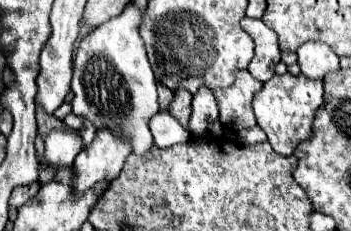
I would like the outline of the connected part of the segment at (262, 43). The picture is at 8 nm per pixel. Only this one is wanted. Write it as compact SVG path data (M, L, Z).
M245 17L241 27L251 35L255 41L255 57L251 59L247 71L259 81L267 81L275 75L275 65L281 61L281 49L277 41L277 33L269 29L261 19Z

